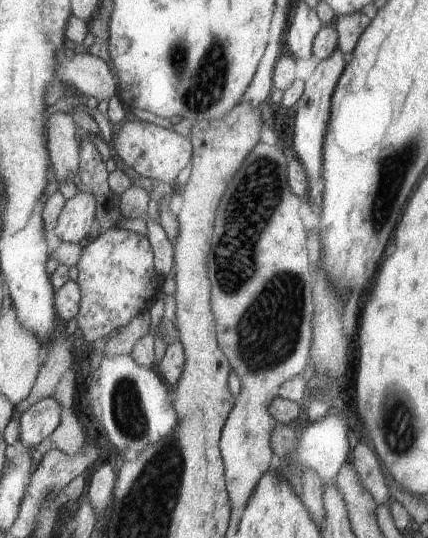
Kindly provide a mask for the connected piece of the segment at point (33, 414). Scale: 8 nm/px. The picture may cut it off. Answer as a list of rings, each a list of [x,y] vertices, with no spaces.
[[[52,396],[28,407],[19,417],[19,442],[30,449],[47,439],[59,425],[61,410],[62,405]]]

